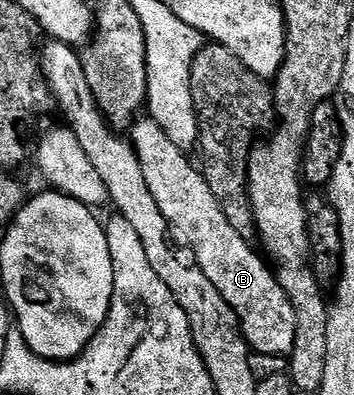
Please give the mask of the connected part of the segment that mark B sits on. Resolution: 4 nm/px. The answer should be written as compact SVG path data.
M141 117L132 124L133 139L131 146L137 153L137 159L141 162L143 177L147 181L147 189L151 189L151 197L155 197L155 205L159 205L159 213L168 221L170 228L181 234L181 239L186 243L195 262L207 273L207 281L219 289L219 293L231 305L240 322L241 331L244 333L245 342L257 354L288 356L294 347L296 337L296 317L294 306L290 299L283 293L283 289L277 284L276 274L271 270L270 264L249 244L250 240L239 234L235 225L227 221L219 201L215 201L215 193L211 193L204 174L196 166L189 164L190 156L181 151L155 120Z

